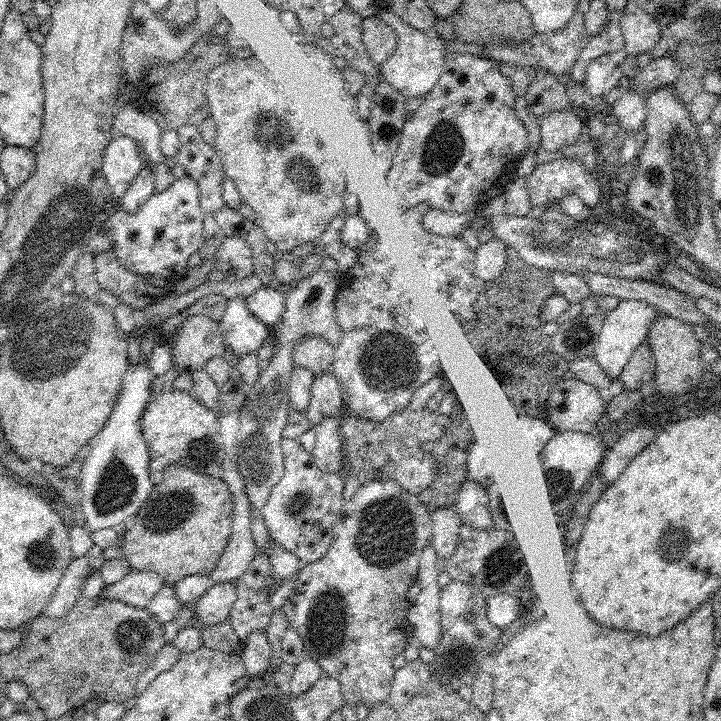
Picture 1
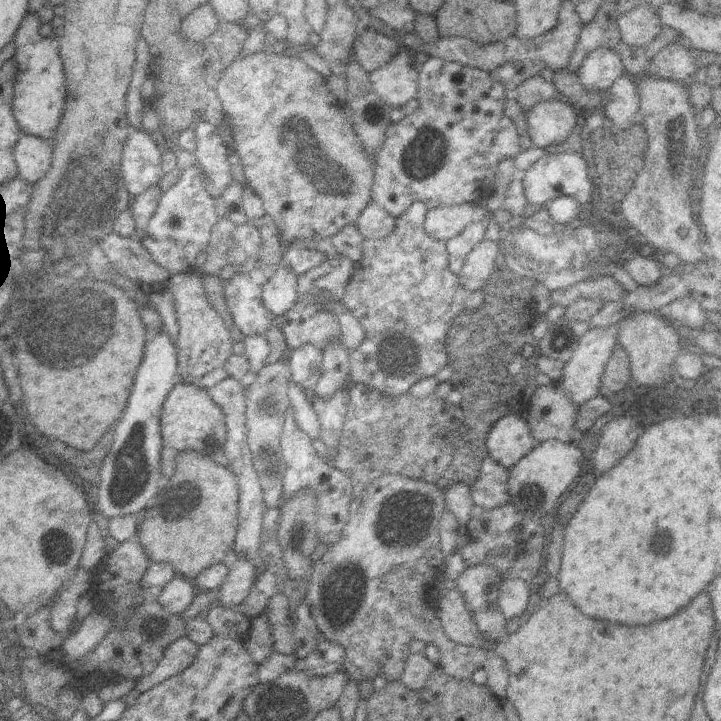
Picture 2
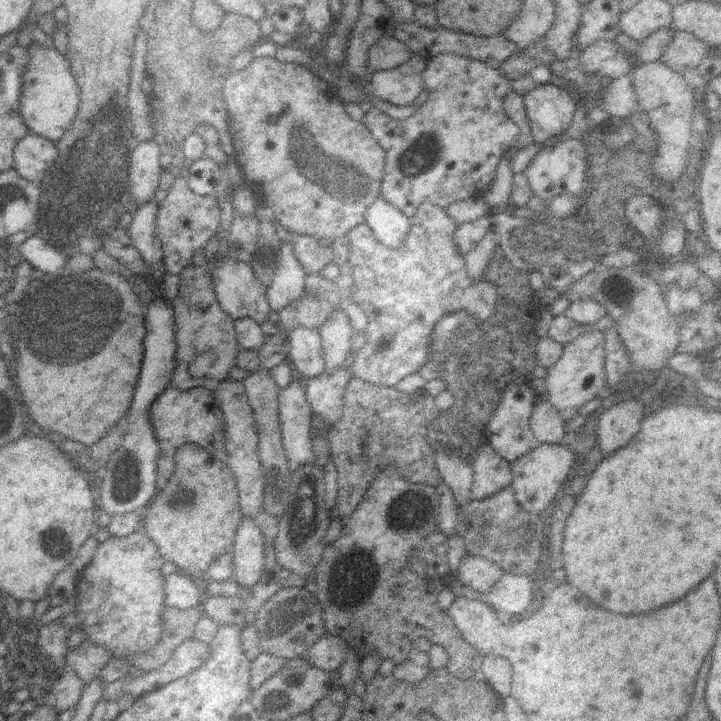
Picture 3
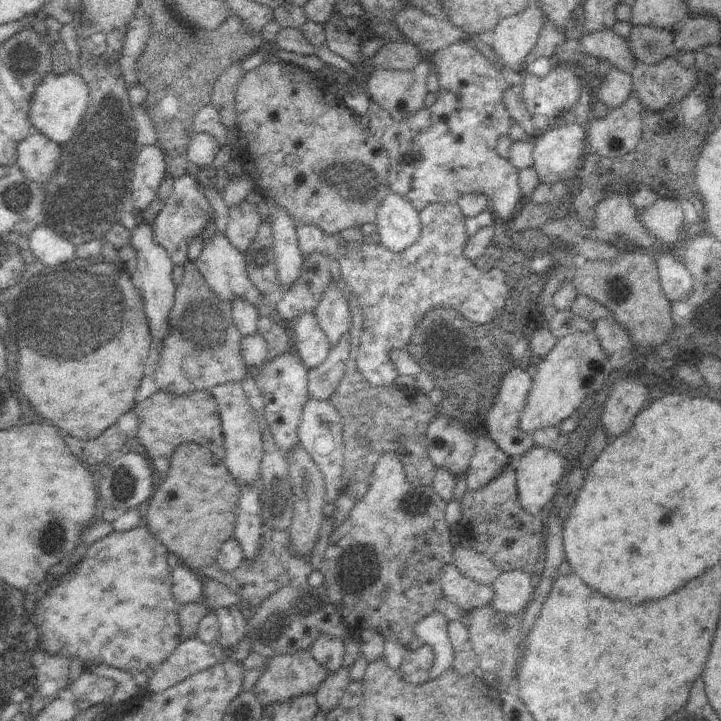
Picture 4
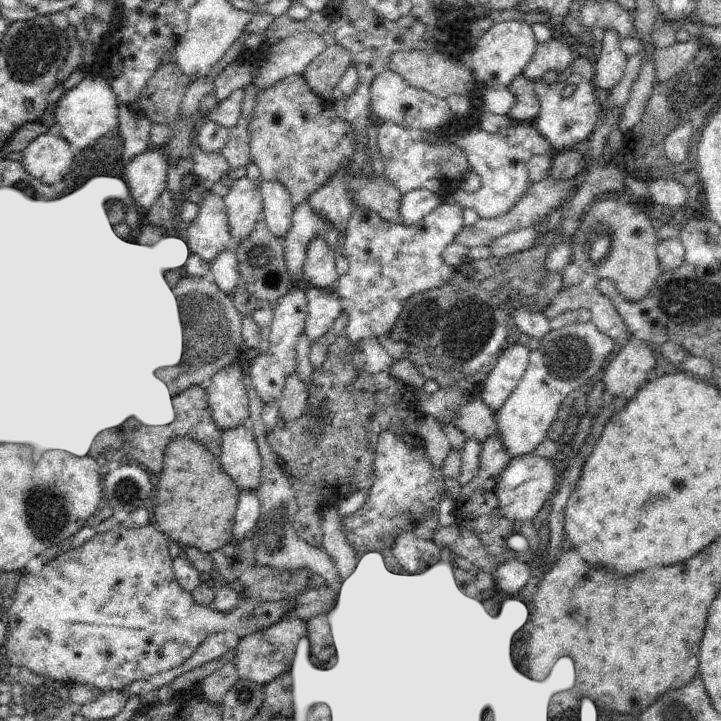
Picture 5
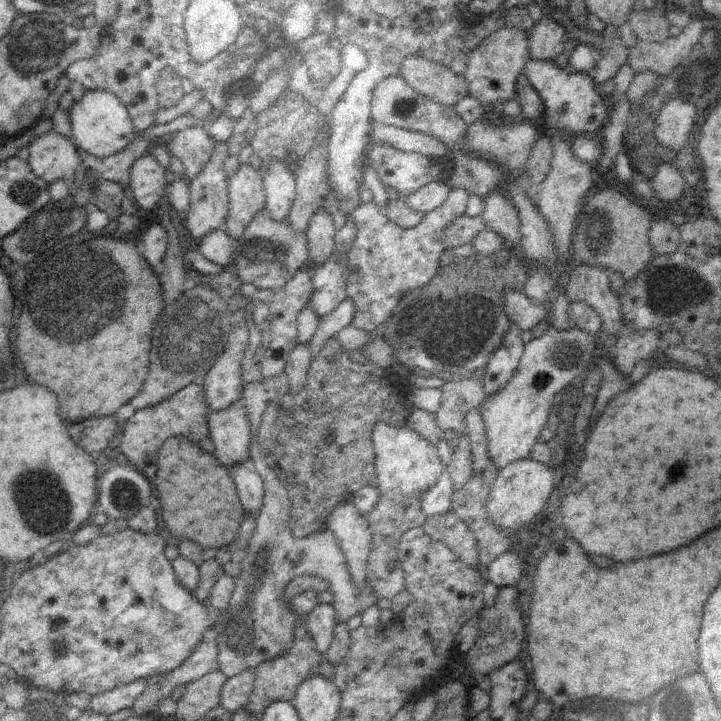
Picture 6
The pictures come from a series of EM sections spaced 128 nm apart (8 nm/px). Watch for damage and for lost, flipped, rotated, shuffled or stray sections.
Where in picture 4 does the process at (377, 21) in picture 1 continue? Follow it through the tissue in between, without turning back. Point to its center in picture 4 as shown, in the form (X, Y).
(400, 55)

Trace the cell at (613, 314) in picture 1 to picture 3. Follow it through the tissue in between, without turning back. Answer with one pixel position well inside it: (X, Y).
(573, 382)

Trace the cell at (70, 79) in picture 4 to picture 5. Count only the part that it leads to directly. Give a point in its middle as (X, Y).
(89, 112)

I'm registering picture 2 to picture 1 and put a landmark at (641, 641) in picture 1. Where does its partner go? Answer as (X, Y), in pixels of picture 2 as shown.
(638, 642)

